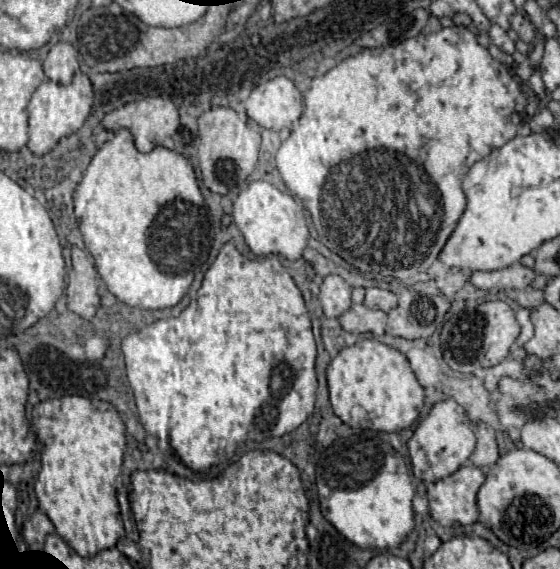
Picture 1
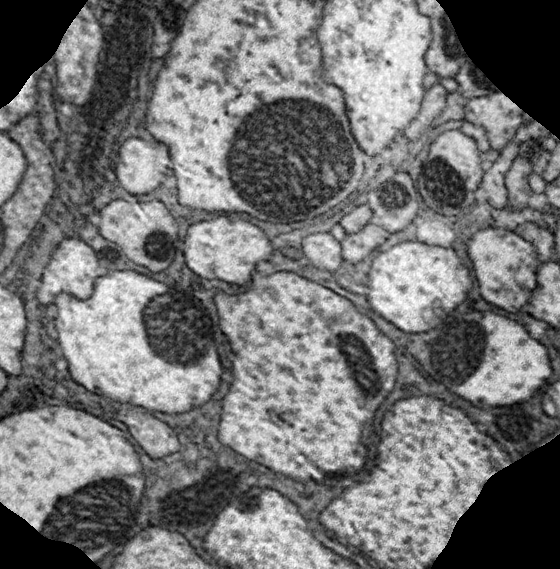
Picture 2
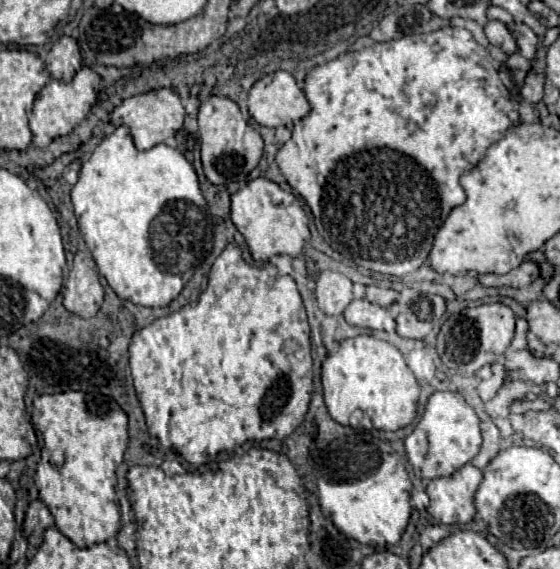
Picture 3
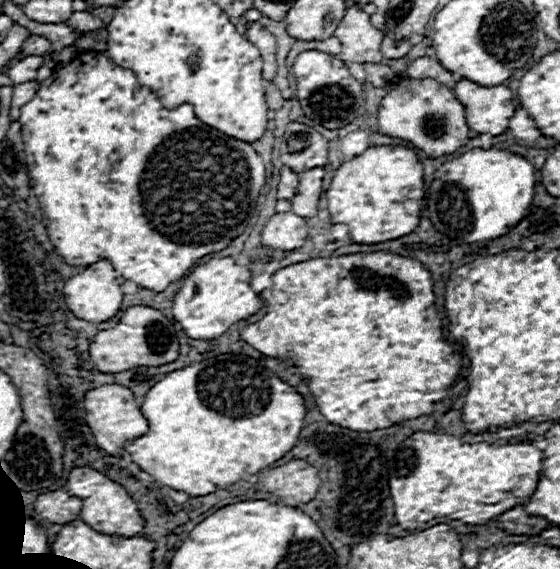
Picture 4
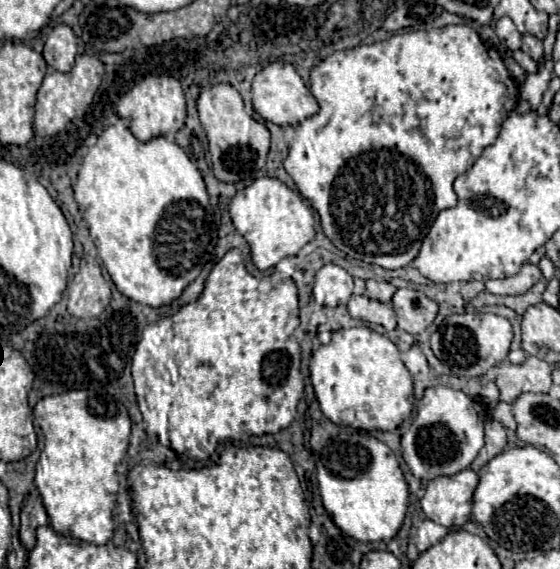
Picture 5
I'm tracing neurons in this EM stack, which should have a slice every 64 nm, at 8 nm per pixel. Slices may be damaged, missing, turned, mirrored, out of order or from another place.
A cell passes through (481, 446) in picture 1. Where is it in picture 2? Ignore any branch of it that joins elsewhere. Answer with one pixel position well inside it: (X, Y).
(543, 239)

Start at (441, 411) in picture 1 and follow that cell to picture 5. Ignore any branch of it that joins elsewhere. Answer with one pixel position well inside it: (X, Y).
(450, 431)

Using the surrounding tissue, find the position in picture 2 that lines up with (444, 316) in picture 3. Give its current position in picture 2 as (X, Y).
(413, 184)

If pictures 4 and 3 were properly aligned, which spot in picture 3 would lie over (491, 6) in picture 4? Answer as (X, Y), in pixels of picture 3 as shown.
(552, 504)

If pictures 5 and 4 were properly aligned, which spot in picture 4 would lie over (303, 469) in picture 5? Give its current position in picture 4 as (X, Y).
(465, 255)

